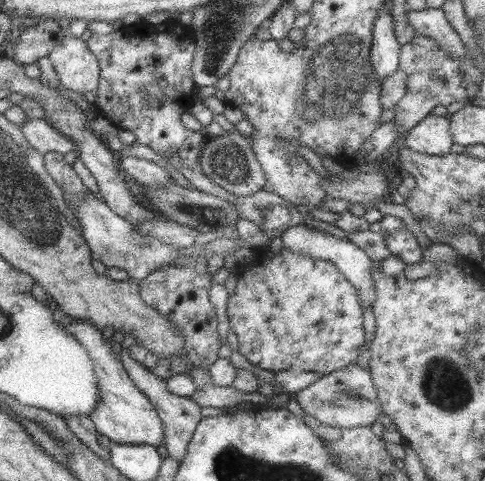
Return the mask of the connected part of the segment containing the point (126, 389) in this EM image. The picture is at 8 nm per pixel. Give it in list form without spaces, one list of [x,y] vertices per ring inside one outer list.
[[[73,319],[67,326],[63,326],[67,333],[71,333],[77,343],[87,351],[89,363],[93,367],[94,376],[100,391],[100,400],[96,408],[88,415],[100,435],[106,436],[111,444],[119,445],[148,445],[158,447],[164,444],[164,432],[161,420],[153,409],[152,402],[131,383],[130,378],[118,358],[111,350],[111,345],[102,338],[101,330],[95,328],[91,322]]]

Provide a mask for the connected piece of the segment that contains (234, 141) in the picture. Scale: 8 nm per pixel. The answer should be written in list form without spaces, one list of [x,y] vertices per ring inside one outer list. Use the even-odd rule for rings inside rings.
[[[236,130],[208,138],[201,148],[198,162],[200,164],[199,172],[207,176],[211,183],[217,184],[224,191],[235,196],[253,194],[265,185],[265,176],[251,150],[249,138],[244,138]]]

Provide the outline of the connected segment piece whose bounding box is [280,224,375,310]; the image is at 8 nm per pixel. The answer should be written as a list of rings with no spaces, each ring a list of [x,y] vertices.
[[[295,224],[291,228],[286,228],[285,232],[280,236],[283,242],[282,248],[299,254],[299,256],[309,256],[309,258],[321,258],[331,262],[333,266],[357,289],[357,299],[359,299],[359,307],[361,310],[365,307],[370,307],[375,299],[375,288],[373,288],[373,280],[371,280],[371,269],[374,262],[361,251],[357,246],[353,245],[351,241],[335,238],[323,231],[316,231],[309,229],[304,224]]]

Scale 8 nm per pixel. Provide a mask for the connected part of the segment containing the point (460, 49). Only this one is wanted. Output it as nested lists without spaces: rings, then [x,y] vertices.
[[[406,8],[405,12],[408,24],[416,34],[435,42],[453,60],[463,60],[466,49],[458,35],[449,26],[441,9],[426,8],[414,11]]]

